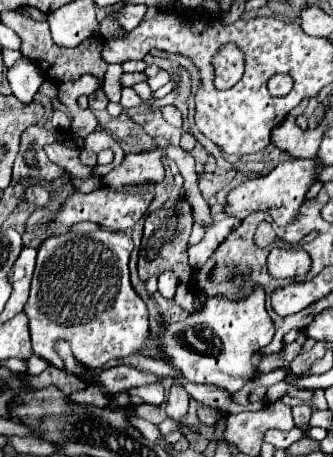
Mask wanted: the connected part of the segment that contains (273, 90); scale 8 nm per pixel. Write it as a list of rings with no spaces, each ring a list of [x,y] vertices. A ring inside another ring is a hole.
[[[276,74],[272,76],[268,83],[267,88],[271,95],[285,95],[285,93],[289,93],[293,87],[293,79],[289,75],[284,74]],[[281,87],[285,87],[283,91],[279,91]]]

